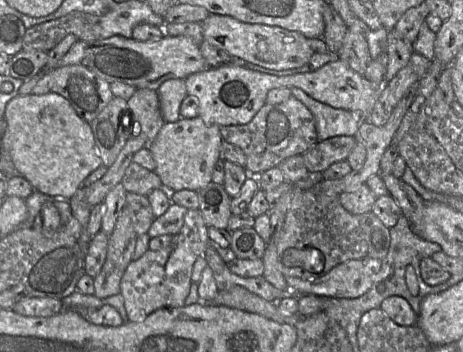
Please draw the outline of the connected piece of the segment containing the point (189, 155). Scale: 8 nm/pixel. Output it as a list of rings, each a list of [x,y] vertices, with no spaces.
[[[200,116],[165,122],[148,145],[155,161],[155,173],[168,192],[199,191],[212,180],[213,168],[221,157],[221,132],[216,124],[206,124]]]

